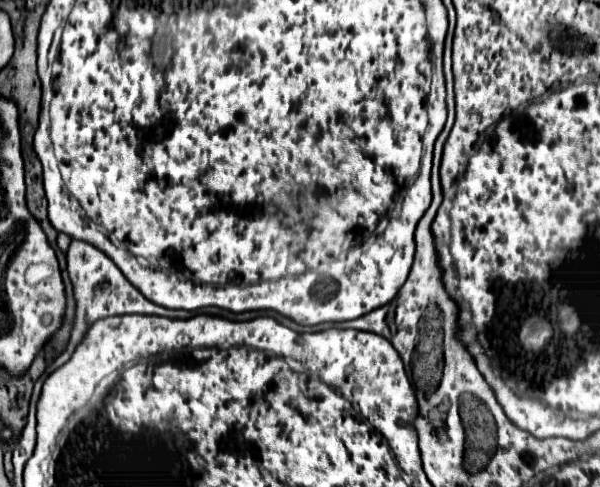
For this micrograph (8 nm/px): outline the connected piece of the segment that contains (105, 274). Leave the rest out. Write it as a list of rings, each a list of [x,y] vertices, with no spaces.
[[[72,239],[70,247],[68,247],[68,273],[70,273],[70,281],[74,285],[74,297],[76,297],[76,323],[74,323],[74,331],[72,331],[72,337],[70,337],[70,343],[68,343],[66,351],[38,379],[36,395],[34,397],[38,397],[40,383],[48,377],[48,373],[52,373],[56,367],[64,365],[70,359],[70,355],[80,345],[80,341],[84,339],[86,331],[90,329],[90,325],[94,321],[110,317],[110,315],[126,315],[126,313],[144,313],[144,315],[162,315],[162,317],[172,317],[174,315],[174,311],[164,309],[164,307],[148,301],[144,295],[140,295],[140,291],[122,275],[122,271],[112,263],[112,259],[108,259],[108,255],[104,255],[100,249],[92,247],[90,243]]]

